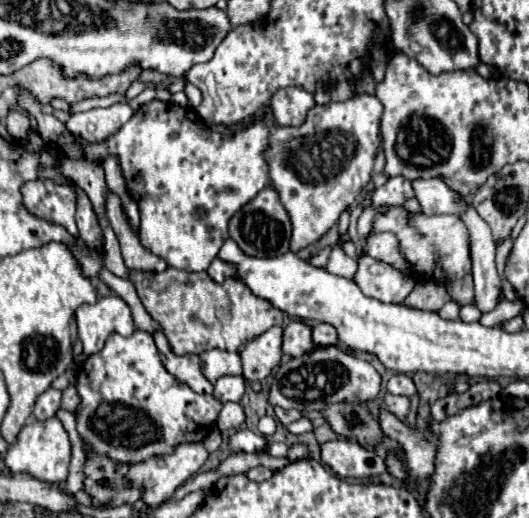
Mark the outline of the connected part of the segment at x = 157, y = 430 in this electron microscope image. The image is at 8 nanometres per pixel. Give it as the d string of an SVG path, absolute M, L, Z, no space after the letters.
M134 331L130 337L112 335L100 353L88 357L76 373L76 389L80 395L80 409L76 413L76 431L84 449L96 455L108 455L114 461L146 461L154 455L170 453L178 443L202 441L216 421L222 403L212 395L196 393L188 385L172 377L158 355L154 339L146 331Z

